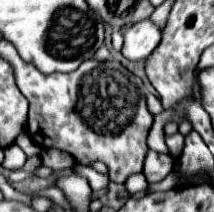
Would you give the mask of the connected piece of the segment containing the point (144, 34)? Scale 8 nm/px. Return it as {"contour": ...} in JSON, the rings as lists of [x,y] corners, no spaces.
{"contour":[[[143,19],[135,23],[131,29],[127,29],[123,37],[125,37],[123,55],[131,61],[141,61],[159,45],[161,29],[151,19]]]}

